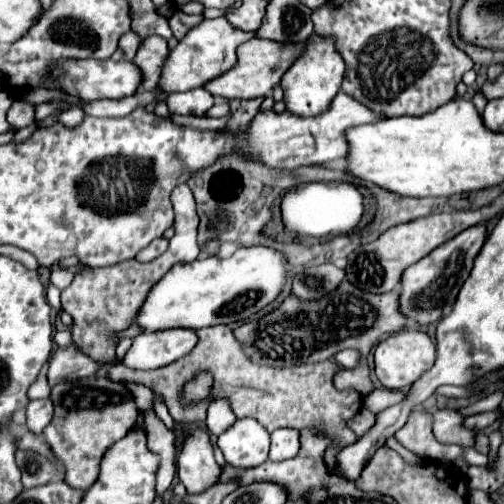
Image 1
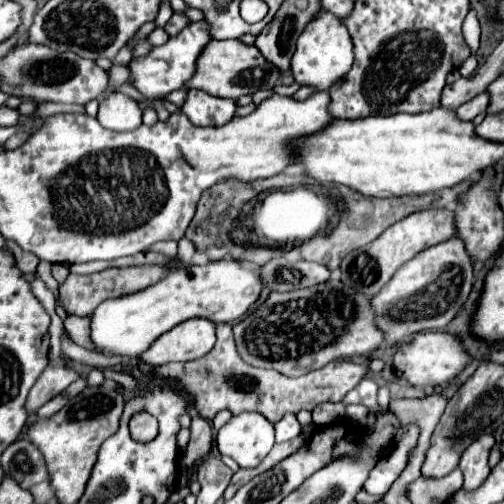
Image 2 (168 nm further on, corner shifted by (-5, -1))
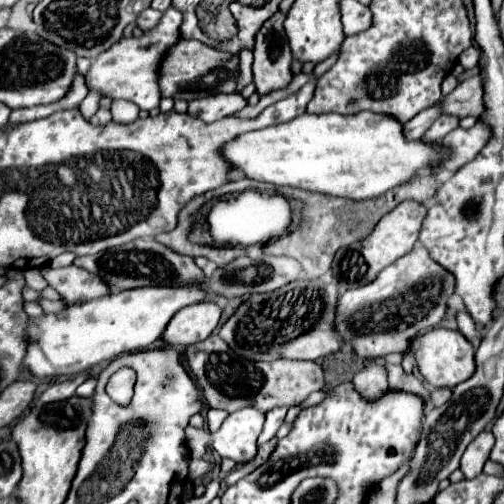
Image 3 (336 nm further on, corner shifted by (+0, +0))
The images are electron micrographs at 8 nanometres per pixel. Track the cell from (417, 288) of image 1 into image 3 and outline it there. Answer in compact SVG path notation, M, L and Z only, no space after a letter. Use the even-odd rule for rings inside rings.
M419 245L385 267L369 285L351 289L339 297L339 335L353 345L357 355L363 359L403 353L417 333L435 327L445 317L447 299L453 295L453 291L455 277L433 261L427 249Z

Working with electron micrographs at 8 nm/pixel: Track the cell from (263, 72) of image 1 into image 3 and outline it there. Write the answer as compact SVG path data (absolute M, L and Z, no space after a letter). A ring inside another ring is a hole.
M181 39L175 49L171 49L167 61L163 63L163 77L159 79L161 95L171 99L199 99L211 93L235 93L239 83L239 57L209 47L201 41Z

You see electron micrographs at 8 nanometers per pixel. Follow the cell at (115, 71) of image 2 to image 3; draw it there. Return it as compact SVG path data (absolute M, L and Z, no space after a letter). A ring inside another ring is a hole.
M89 91L89 95L81 101L81 105L79 105L79 111L81 111L81 115L85 117L85 119L89 119L97 109L99 109L99 101L101 99L105 99L105 95L99 95L97 91Z

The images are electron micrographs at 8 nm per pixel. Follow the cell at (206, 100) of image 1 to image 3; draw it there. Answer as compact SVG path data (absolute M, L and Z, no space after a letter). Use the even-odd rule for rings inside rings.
M219 93L211 97L201 97L189 103L189 115L197 117L205 123L213 123L217 119L235 115L247 105L247 101L239 93Z

